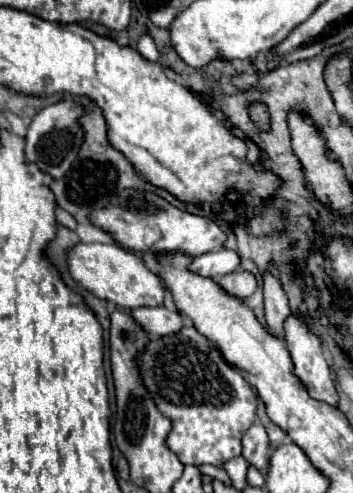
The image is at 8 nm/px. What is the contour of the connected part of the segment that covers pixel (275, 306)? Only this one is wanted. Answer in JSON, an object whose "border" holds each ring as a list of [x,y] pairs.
{"border":[[[266,270],[264,274],[264,310],[268,326],[276,328],[276,334],[282,336],[282,324],[284,318],[290,314],[290,306],[282,282],[270,270]]]}

